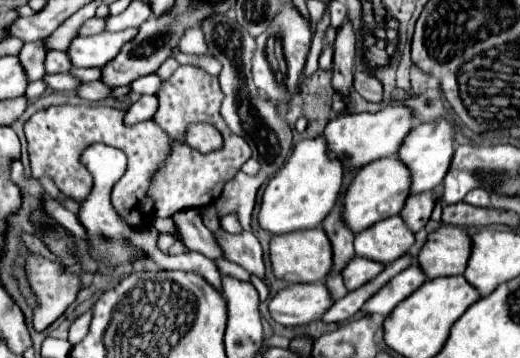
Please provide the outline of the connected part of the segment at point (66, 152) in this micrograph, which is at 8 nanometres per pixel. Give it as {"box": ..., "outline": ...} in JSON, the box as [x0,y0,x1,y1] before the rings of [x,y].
{"box":[25,106,171,220],"outline":[[[49,106],[45,110],[35,112],[25,122],[25,136],[29,144],[29,160],[33,176],[49,176],[55,180],[61,192],[73,196],[75,200],[83,200],[87,190],[91,190],[93,178],[89,170],[79,162],[81,152],[95,142],[117,146],[127,154],[127,172],[113,186],[111,204],[113,208],[127,220],[129,214],[139,206],[145,214],[145,200],[151,174],[157,170],[161,160],[171,152],[167,136],[159,130],[159,126],[151,120],[145,120],[135,126],[123,124],[123,110],[115,110],[109,106]]]}

